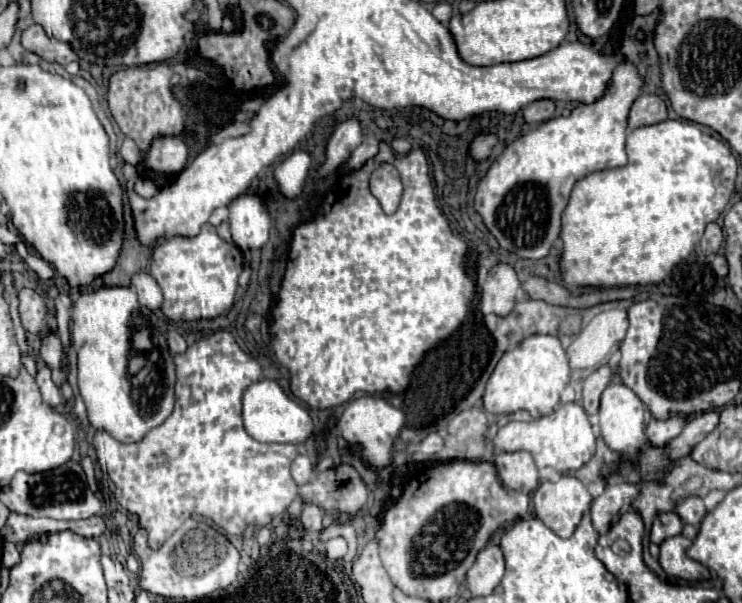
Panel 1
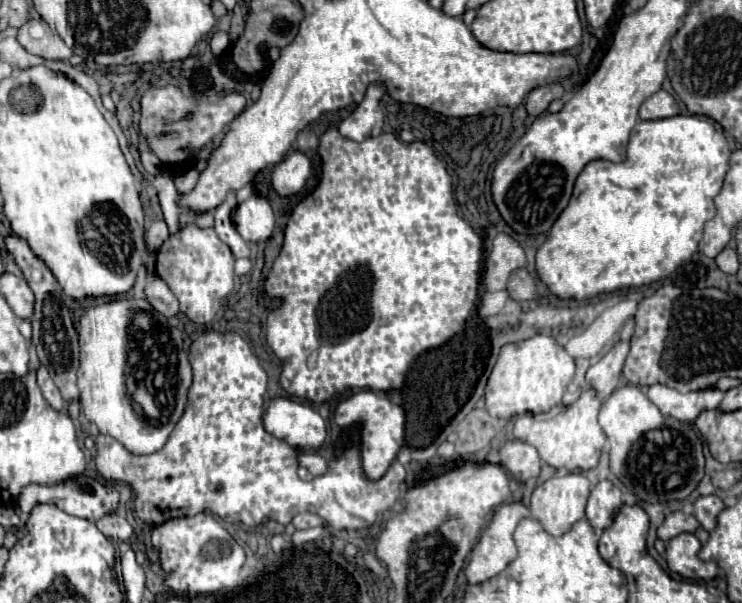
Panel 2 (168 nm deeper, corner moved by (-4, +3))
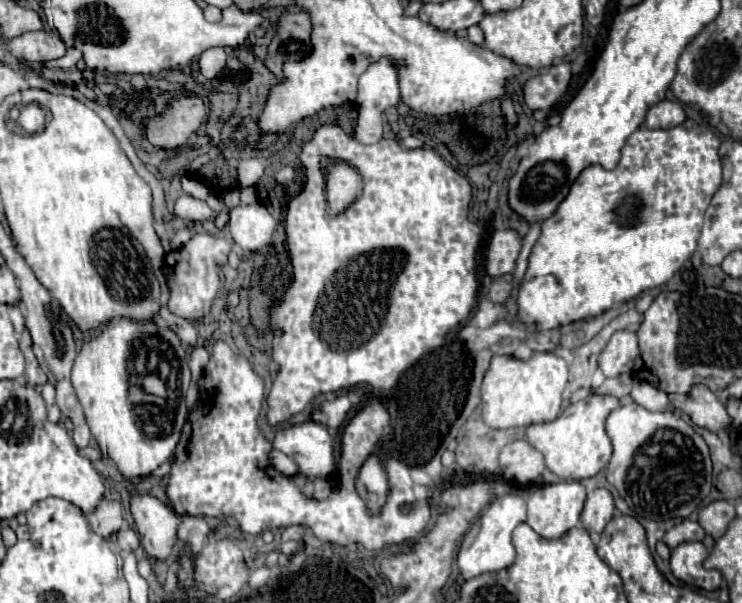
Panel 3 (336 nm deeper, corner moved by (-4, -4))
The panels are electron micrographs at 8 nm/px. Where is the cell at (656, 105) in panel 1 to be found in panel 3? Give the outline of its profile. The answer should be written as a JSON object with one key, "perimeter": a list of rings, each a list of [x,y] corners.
{"perimeter":[[[664,100],[648,110],[646,126],[648,128],[672,128],[672,126],[682,124],[684,118],[686,118],[686,114],[678,102]]]}

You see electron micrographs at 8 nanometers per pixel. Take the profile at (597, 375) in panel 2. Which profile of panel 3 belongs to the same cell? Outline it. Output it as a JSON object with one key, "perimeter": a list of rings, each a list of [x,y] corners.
{"perimeter":[[[618,330],[608,346],[604,348],[598,364],[604,372],[604,376],[608,378],[614,378],[618,374],[624,374],[624,372],[632,372],[632,366],[634,366],[634,360],[638,358],[638,338],[636,338],[636,332],[630,332],[630,330]]]}

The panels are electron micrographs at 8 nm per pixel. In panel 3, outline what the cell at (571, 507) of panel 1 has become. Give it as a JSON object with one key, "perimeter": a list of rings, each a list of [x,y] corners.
{"perimeter":[[[558,482],[536,488],[528,500],[528,526],[542,538],[562,538],[570,528],[580,524],[580,512],[584,508],[586,490],[580,482]]]}

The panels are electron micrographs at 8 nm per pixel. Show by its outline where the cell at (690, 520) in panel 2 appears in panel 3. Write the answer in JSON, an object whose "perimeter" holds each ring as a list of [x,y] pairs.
{"perimeter":[[[682,520],[678,526],[670,528],[666,534],[664,534],[664,542],[670,546],[670,548],[676,548],[678,544],[684,544],[684,542],[696,542],[696,540],[702,540],[706,536],[704,528],[694,522],[694,520]]]}

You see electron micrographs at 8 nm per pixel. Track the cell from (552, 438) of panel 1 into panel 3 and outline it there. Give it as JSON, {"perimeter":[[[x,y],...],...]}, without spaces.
{"perimeter":[[[588,396],[586,400],[580,400],[580,402],[574,402],[570,404],[556,420],[552,422],[544,422],[544,424],[532,424],[528,426],[526,430],[526,440],[544,454],[544,462],[546,466],[560,478],[560,480],[582,480],[582,478],[592,478],[596,476],[610,460],[612,456],[612,444],[610,444],[610,438],[606,434],[606,418],[608,414],[620,406],[620,398],[614,398],[614,396]]]}

